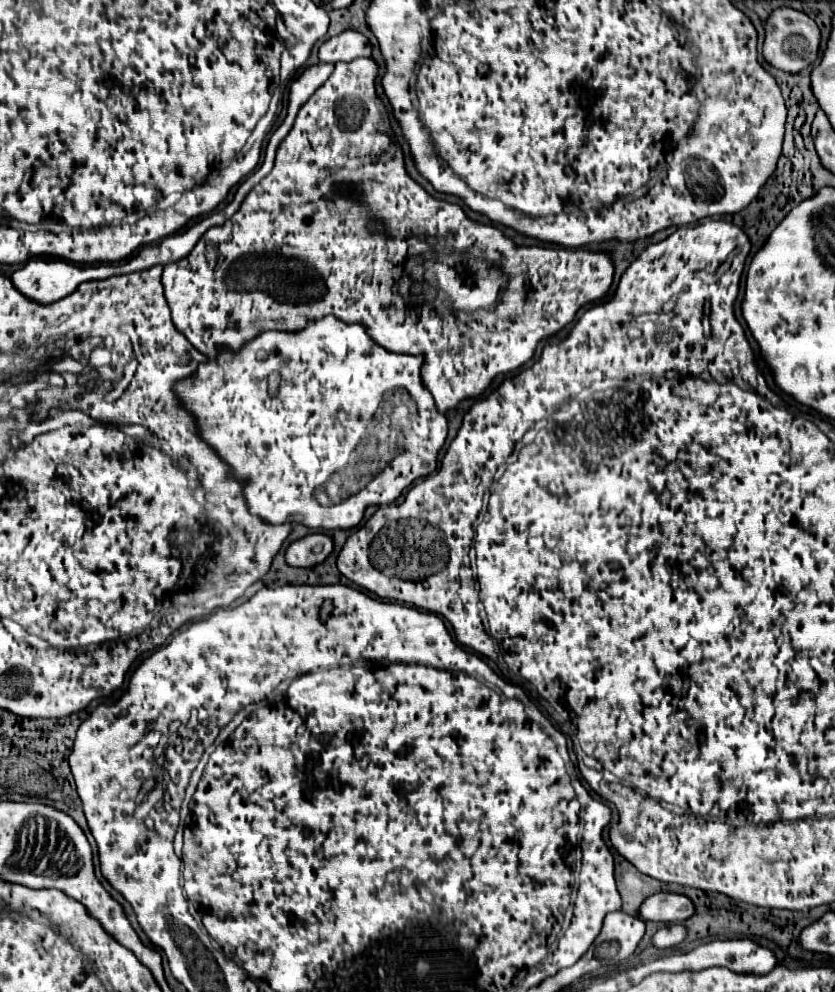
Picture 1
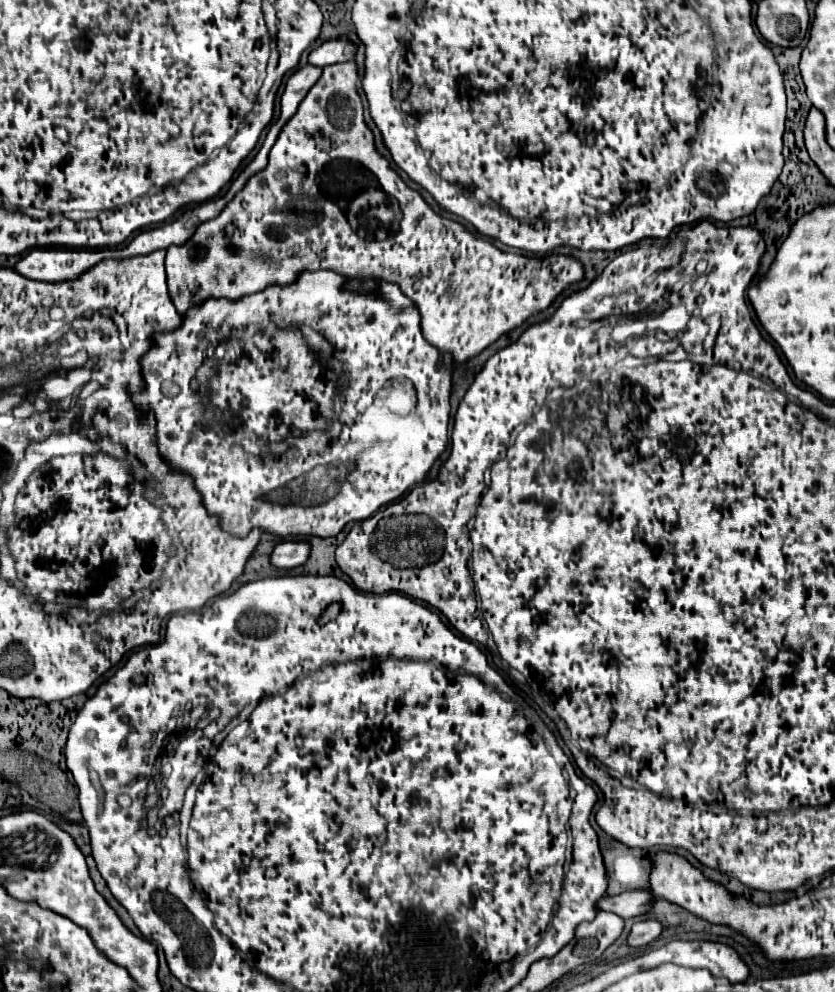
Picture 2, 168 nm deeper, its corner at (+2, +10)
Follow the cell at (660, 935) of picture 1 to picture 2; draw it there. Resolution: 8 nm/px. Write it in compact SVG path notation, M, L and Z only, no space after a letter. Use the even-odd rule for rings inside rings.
M643 920L643 922L637 922L631 930L631 936L627 940L627 944L631 946L645 946L649 944L651 940L659 938L663 932L663 926L657 922L657 920Z

